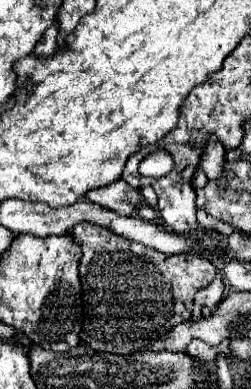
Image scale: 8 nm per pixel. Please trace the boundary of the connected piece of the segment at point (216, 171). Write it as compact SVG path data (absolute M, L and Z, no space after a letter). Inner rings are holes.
M208 144L208 152L204 152L204 160L200 162L200 168L208 176L208 180L220 180L226 166L226 150L220 148L220 144Z

